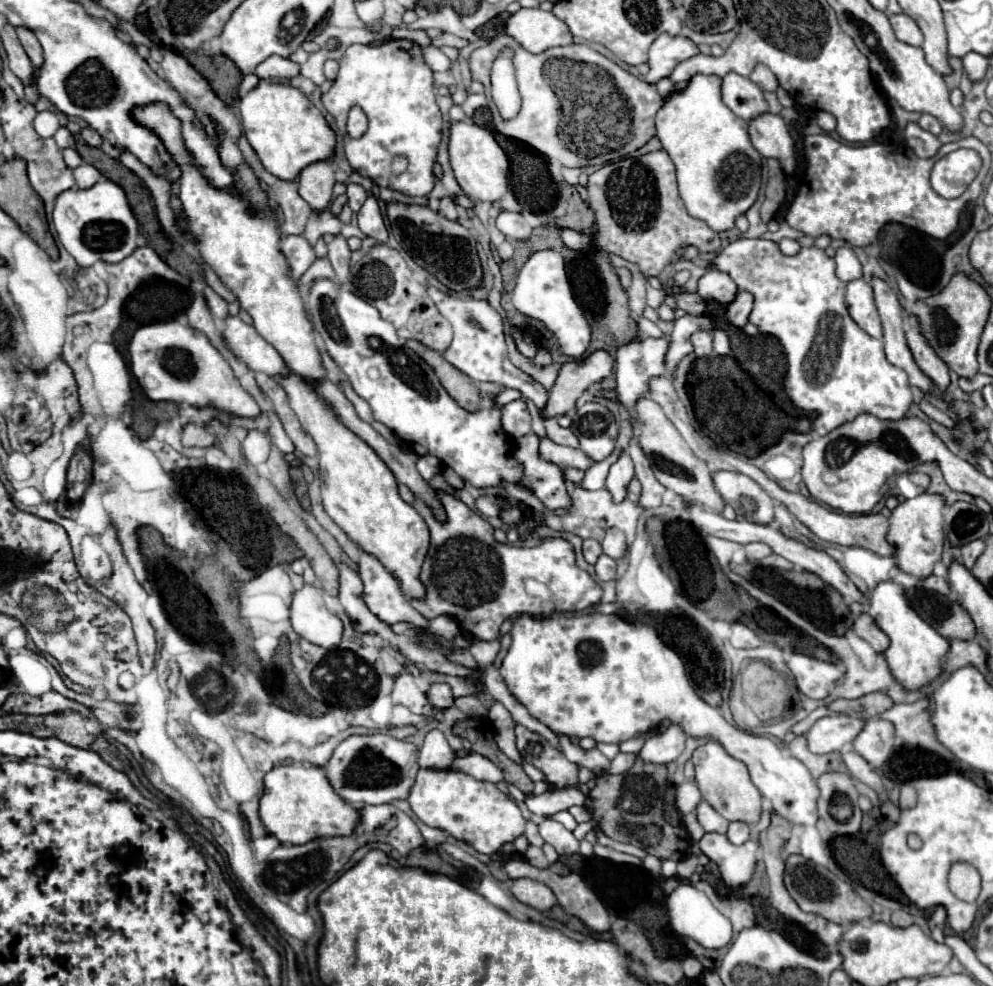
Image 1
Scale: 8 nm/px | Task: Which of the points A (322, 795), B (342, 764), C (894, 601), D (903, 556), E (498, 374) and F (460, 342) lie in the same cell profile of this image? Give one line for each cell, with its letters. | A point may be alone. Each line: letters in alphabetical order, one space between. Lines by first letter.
A
B
C
D
E F

